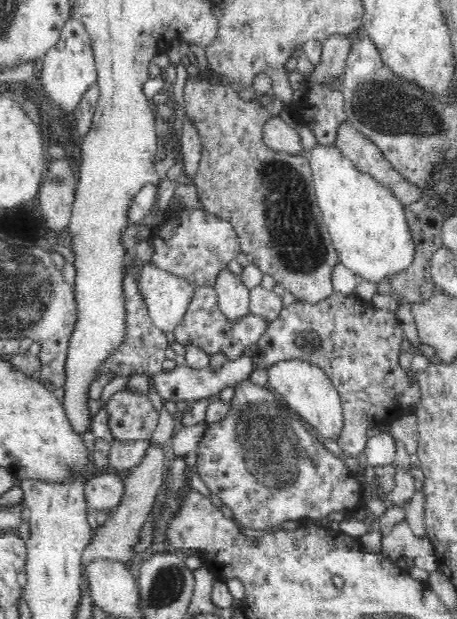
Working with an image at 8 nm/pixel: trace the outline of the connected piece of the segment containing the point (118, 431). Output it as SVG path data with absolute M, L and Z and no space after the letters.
M127 384L121 391L113 393L107 403L104 405L108 413L107 425L111 430L115 440L121 441L143 441L143 439L151 440L153 432L156 430L159 419L159 411L153 406L149 400L147 393L132 389Z

